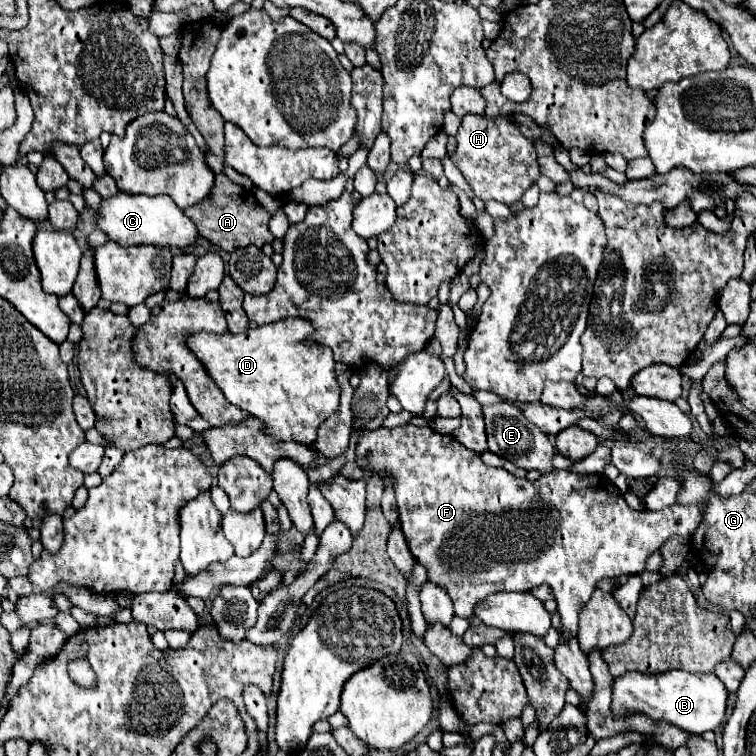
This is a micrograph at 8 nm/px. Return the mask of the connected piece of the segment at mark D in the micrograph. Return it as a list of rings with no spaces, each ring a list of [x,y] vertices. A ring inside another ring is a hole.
[[[282,318],[278,322],[250,328],[242,334],[192,334],[186,338],[188,348],[200,358],[206,370],[212,374],[228,402],[260,418],[266,424],[266,434],[278,440],[294,440],[300,444],[312,444],[316,440],[318,426],[326,422],[330,414],[338,410],[340,386],[336,380],[334,354],[326,346],[310,342],[310,322],[306,318]]]

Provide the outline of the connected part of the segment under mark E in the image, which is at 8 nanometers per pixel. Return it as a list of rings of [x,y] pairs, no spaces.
[[[500,402],[492,406],[484,406],[482,410],[484,410],[484,420],[486,420],[486,436],[488,436],[490,452],[508,458],[510,462],[514,462],[516,466],[524,470],[536,470],[540,474],[554,472],[554,466],[552,466],[552,458],[556,452],[554,446],[550,446],[548,436],[542,430],[538,430],[538,426],[528,422],[518,408],[506,402]]]

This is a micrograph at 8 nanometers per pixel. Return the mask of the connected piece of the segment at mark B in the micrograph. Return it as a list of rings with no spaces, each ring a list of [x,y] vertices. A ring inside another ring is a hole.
[[[668,670],[666,674],[642,674],[626,672],[614,678],[612,686],[612,714],[618,718],[628,718],[634,714],[644,714],[652,720],[664,720],[678,726],[690,734],[702,734],[706,730],[716,730],[724,722],[728,692],[716,674],[690,674],[684,670]]]

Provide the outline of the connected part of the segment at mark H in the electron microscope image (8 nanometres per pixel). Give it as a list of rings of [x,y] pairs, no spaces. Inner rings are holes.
[[[466,114],[458,128],[456,140],[458,146],[450,160],[464,174],[474,194],[484,202],[498,200],[510,206],[512,202],[518,202],[522,194],[540,178],[534,142],[520,132],[512,116],[486,118],[478,114]]]

